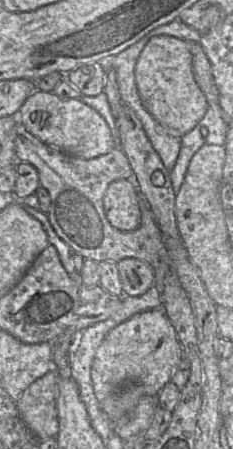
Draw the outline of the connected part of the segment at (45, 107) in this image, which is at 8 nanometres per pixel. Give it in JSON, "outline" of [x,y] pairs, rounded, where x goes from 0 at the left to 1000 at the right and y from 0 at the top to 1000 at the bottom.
{"outline":[[[146,203],[90,236],[77,269],[185,318],[335,352],[395,354],[511,330],[455,269],[412,245],[335,220],[258,218],[227,205]]]}

